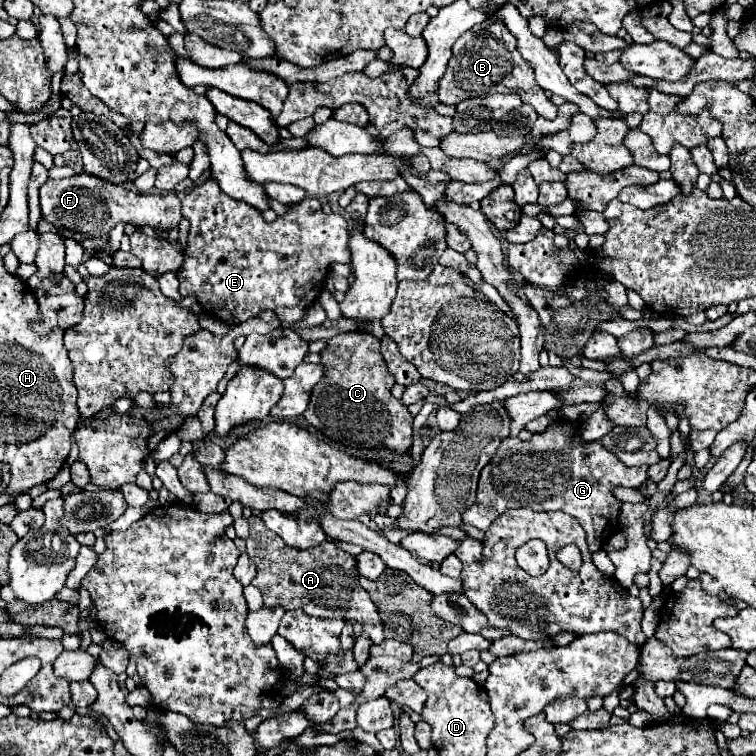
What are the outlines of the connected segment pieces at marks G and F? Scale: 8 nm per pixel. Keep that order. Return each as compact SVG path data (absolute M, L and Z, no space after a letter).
M556 422L530 440L504 438L492 462L482 470L478 480L478 496L462 520L464 524L488 530L488 526L510 508L562 510L578 518L586 532L590 552L598 552L604 540L620 531L620 502L612 496L614 486L640 488L648 480L648 466L628 468L600 442L582 442L580 430L570 422Z
M78 174L62 180L46 180L40 188L42 218L58 228L58 232L76 242L106 236L116 224L130 222L134 226L150 226L162 234L178 228L182 222L181 200L174 194L142 194L132 188L122 188L90 174Z

